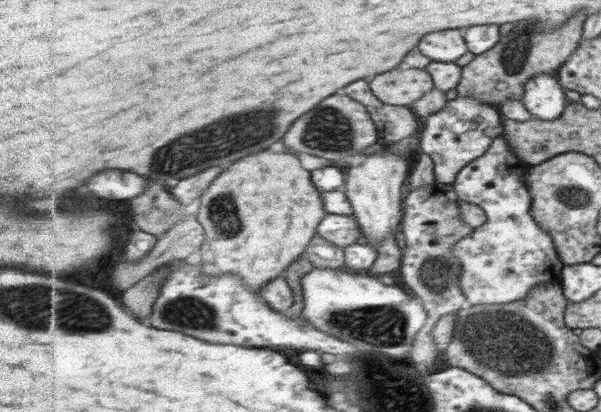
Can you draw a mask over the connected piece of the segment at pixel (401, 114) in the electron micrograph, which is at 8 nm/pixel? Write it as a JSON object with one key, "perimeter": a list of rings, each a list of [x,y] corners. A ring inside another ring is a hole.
{"perimeter":[[[365,79],[357,81],[353,85],[347,85],[343,89],[343,93],[361,101],[369,109],[369,113],[373,113],[372,118],[377,121],[377,129],[380,130],[380,143],[384,146],[391,146],[407,137],[411,138],[411,135],[416,135],[424,126],[424,123],[409,107],[381,103],[373,95],[373,91]]]}

